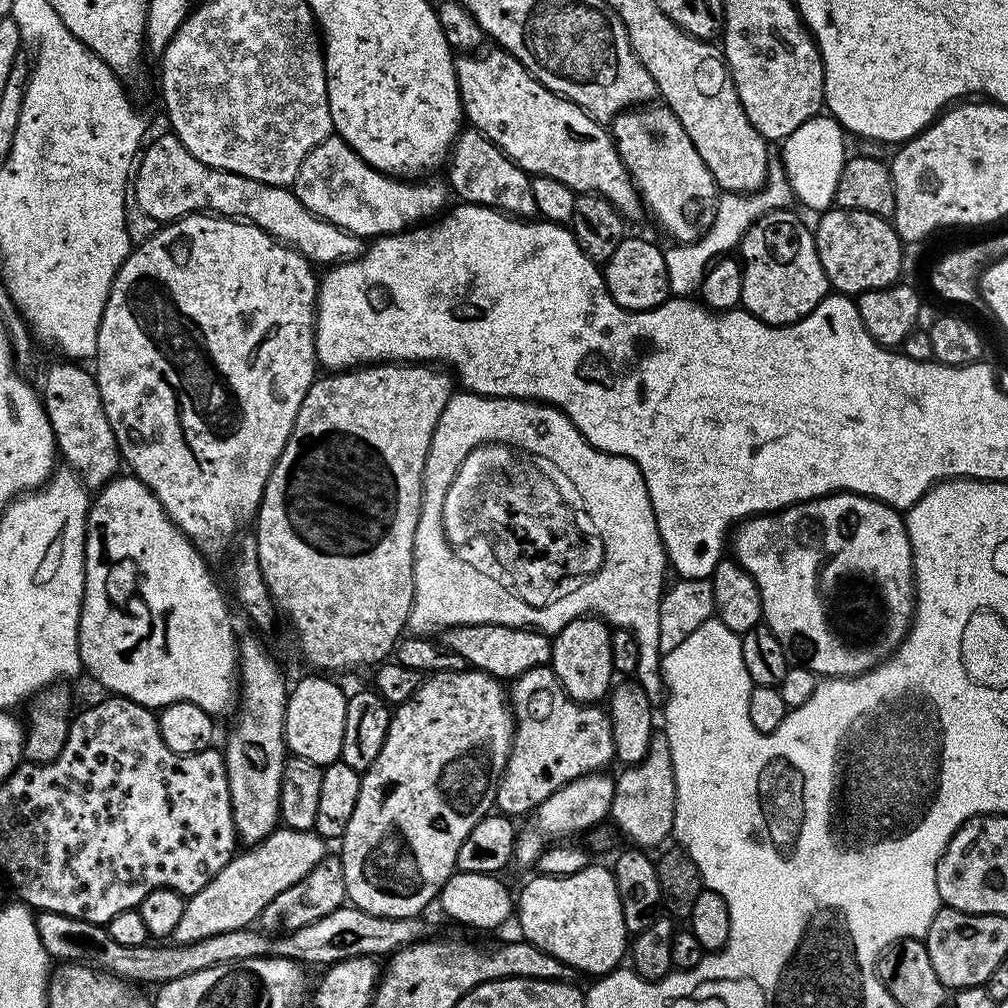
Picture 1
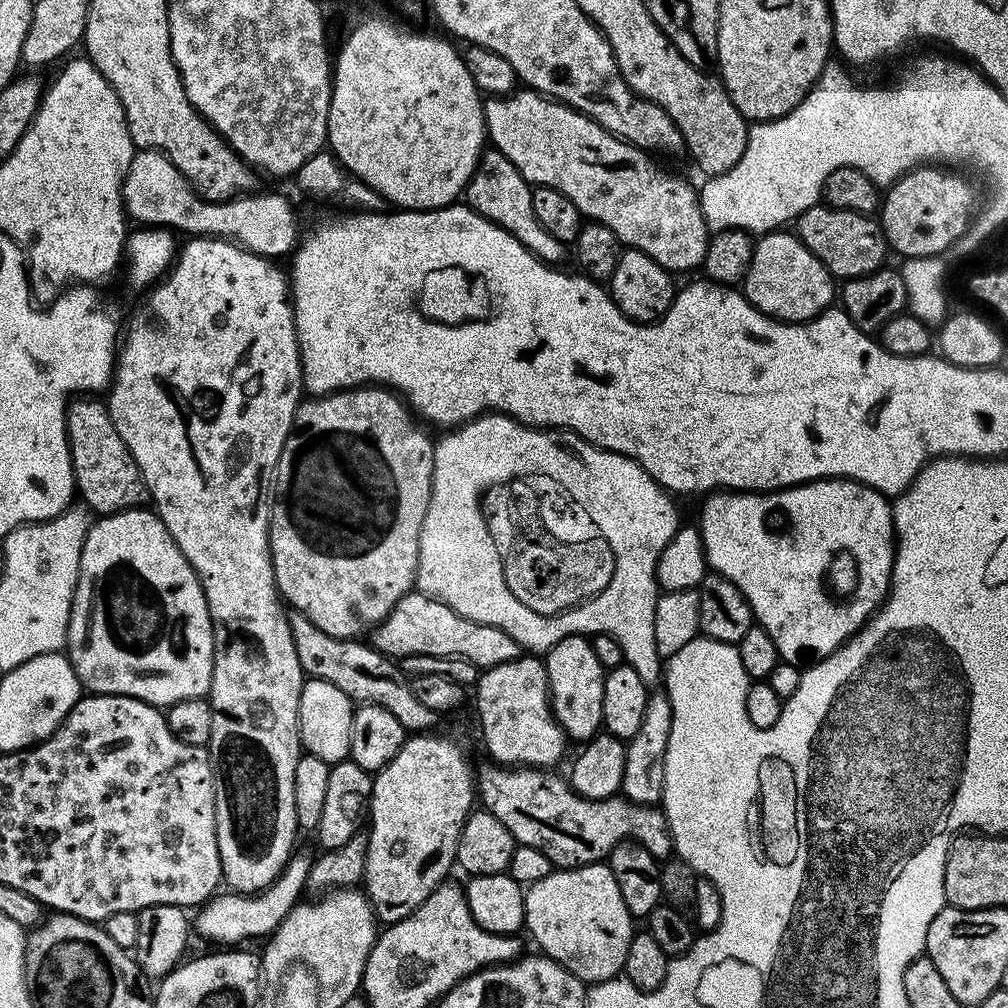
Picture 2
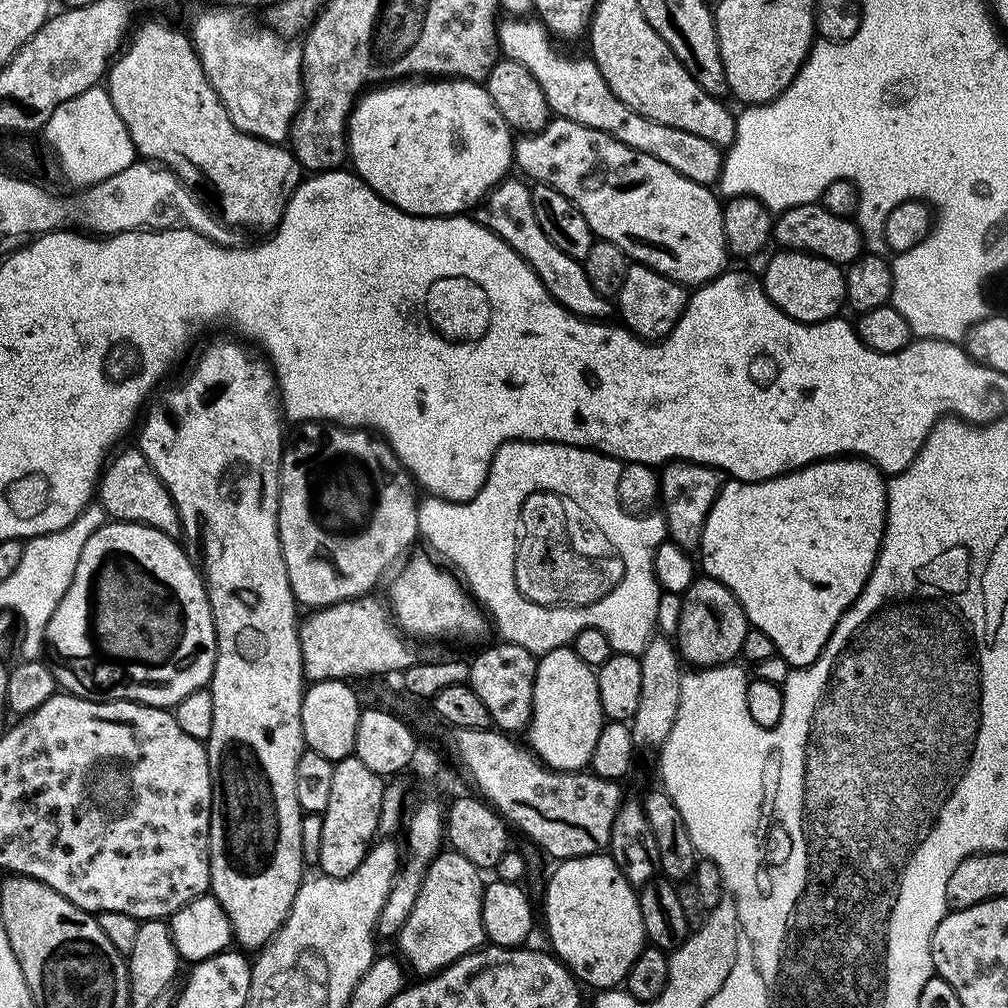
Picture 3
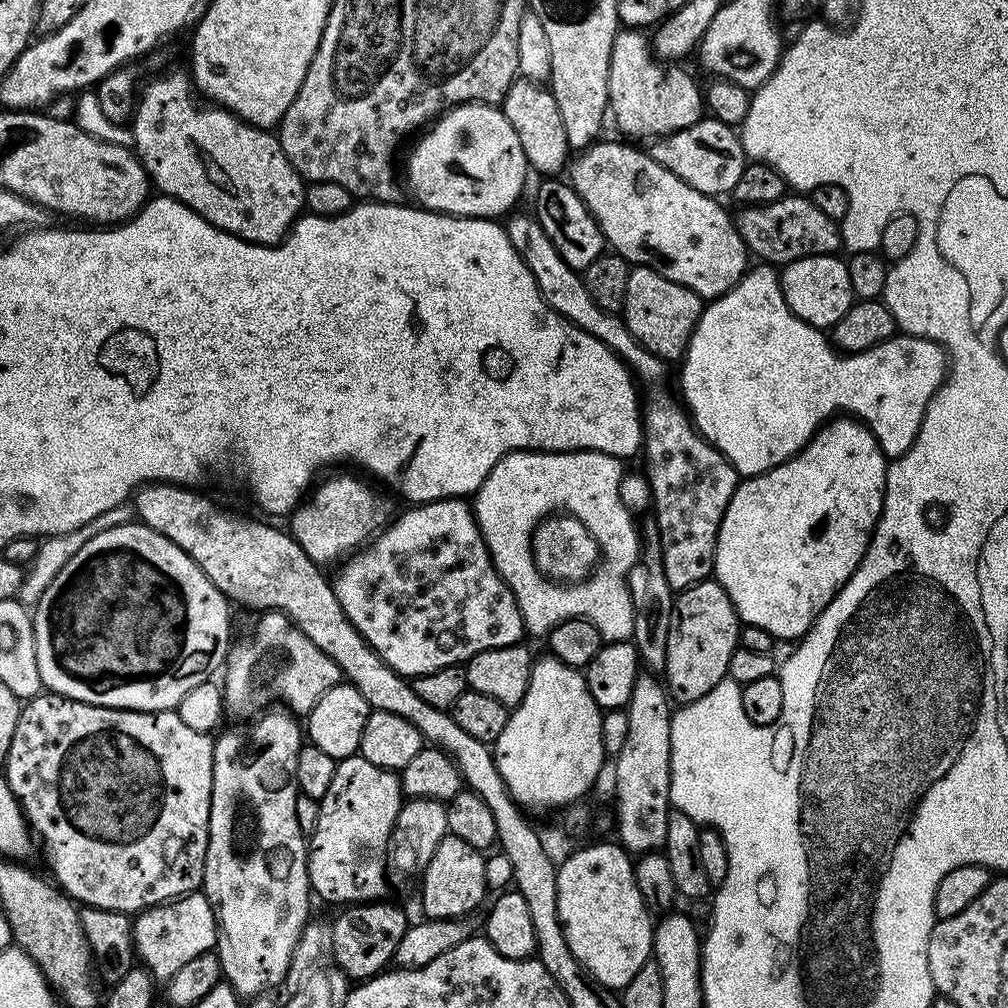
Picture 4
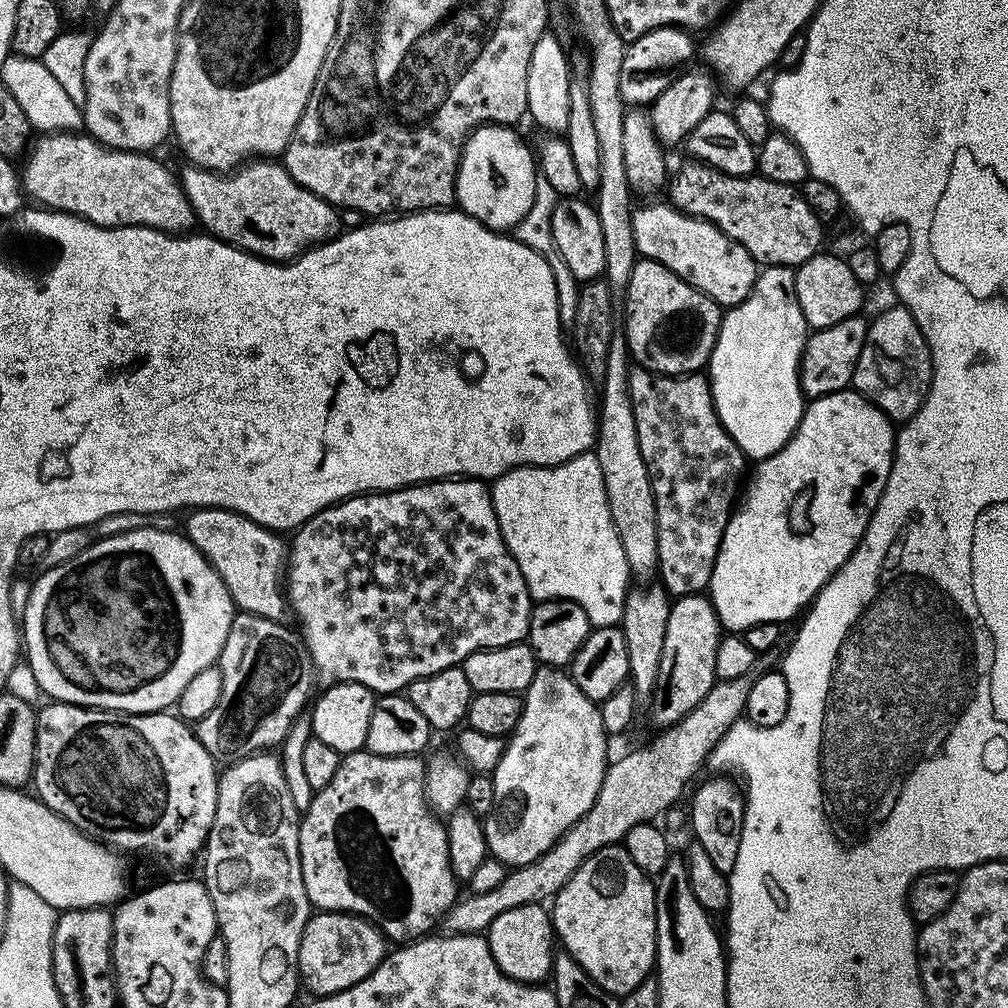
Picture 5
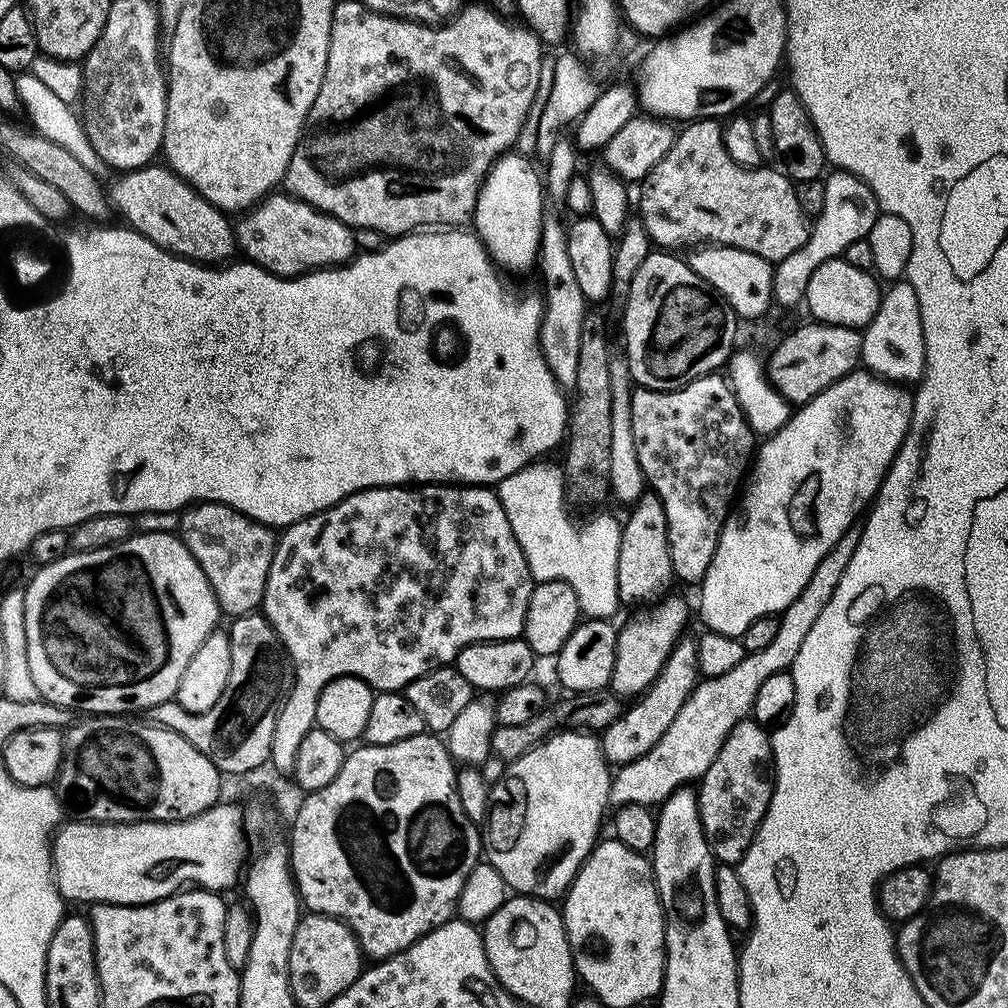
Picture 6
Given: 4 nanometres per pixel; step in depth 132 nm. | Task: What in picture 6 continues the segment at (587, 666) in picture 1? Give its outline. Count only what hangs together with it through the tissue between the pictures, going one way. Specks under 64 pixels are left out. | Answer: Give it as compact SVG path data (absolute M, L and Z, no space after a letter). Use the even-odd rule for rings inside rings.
M557 730L505 767L502 778L491 785L488 794L488 818L482 832L482 848L487 863L502 874L513 893L537 896L539 900L549 902L563 897L598 843L600 823L603 820L605 823L610 808L608 795L612 777L610 765L600 749L600 740L587 730Z

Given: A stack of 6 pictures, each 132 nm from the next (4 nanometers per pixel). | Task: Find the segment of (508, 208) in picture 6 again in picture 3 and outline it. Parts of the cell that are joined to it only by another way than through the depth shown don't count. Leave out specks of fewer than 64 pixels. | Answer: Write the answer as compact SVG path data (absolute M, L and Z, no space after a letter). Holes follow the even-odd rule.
M405 78L399 82L373 87L356 101L352 113L348 115L348 154L351 171L366 181L370 190L379 194L387 204L393 204L399 212L411 216L459 216L475 209L491 192L492 187L509 175L508 167L511 169L514 164L514 132L508 127L502 114L498 114L498 106L494 106L483 83L455 78Z

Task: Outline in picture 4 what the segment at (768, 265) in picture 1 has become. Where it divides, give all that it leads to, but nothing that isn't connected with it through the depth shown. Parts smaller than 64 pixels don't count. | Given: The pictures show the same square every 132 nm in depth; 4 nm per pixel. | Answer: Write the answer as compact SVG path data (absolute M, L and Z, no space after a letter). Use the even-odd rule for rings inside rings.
M836 254L831 256L807 256L806 258L798 258L794 262L783 265L778 272L780 289L786 298L786 306L790 306L792 313L798 318L802 318L802 322L806 322L810 326L821 330L832 329L844 317L846 310L850 310L850 306L854 303L848 265L843 259L839 260L840 258Z

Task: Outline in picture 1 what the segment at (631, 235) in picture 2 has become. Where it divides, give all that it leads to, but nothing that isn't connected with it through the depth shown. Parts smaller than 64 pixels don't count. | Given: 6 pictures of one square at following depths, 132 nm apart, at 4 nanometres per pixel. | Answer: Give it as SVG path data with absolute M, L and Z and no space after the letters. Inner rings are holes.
M499 46L493 49L493 52L460 54L455 57L456 81L467 123L477 132L483 132L486 138L490 138L490 142L497 144L523 172L532 176L558 178L558 182L566 182L566 186L570 186L577 194L595 192L597 196L609 200L625 221L638 219L642 213L640 194L612 141L611 131L574 102L542 86L542 82L533 78L526 66L518 62L518 58Z

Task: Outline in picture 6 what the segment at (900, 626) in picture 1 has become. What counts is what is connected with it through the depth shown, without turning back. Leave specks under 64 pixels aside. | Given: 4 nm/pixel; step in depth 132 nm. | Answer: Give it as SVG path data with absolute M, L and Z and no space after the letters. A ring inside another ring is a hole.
M857 370L848 372L838 382L826 386L822 394L815 396L810 402L799 405L789 415L788 421L783 424L772 436L759 445L754 456L754 463L750 468L750 475L742 488L742 495L739 497L738 506L733 507L728 513L728 520L724 523L724 529L718 542L718 550L714 550L714 562L710 562L710 570L706 570L706 578L699 584L700 592L700 616L704 619L703 627L709 632L726 634L727 636L743 637L746 626L754 622L754 618L763 616L774 616L784 611L798 594L802 594L802 586L810 582L810 574L814 574L814 569L826 554L848 533L849 528L857 523L856 515L863 513L877 499L880 484L884 477L888 475L888 469L892 467L893 460L896 459L900 443L906 438L908 427L912 421L912 401L913 393L907 387L891 383L880 376L875 376L873 372L867 370Z

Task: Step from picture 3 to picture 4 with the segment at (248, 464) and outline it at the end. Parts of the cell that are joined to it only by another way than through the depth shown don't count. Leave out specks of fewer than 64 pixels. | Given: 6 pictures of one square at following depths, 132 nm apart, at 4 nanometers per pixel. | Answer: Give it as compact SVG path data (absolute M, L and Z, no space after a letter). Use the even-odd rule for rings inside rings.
M279 710L280 712L272 711L265 711L259 718L245 723L243 726L236 726L233 732L221 731L215 737L212 750L212 805L210 806L208 849L206 850L202 892L216 909L218 955L223 979L226 981L227 987L232 988L240 998L245 998L245 996L248 996L247 998L255 998L261 994L271 993L280 987L288 973L288 967L292 961L294 950L300 941L300 936L304 933L304 929L310 920L310 917L308 917L308 896L310 897L308 846L306 843L306 833L298 826L298 814L296 813L296 797L298 795L296 767L298 766L298 754L302 747L302 728L301 725L300 728L296 725L297 717L295 715L289 714L284 710Z

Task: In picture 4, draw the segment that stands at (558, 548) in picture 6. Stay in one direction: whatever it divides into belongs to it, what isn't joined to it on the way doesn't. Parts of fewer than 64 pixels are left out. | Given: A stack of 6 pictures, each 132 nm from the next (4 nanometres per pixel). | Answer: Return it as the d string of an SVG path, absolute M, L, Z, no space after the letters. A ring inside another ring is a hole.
M511 452L506 454L494 466L494 470L490 470L490 474L482 482L482 486L474 493L474 511L476 513L476 521L480 527L480 533L484 535L484 541L488 547L490 558L494 562L494 566L498 570L498 574L506 582L506 586L514 594L514 598L518 602L518 610L524 619L524 627L527 635L547 637L554 626L558 626L567 620L589 620L598 630L601 641L611 642L613 640L628 640L634 630L634 606L630 598L630 590L628 589L627 575L629 570L637 564L642 555L642 536L638 531L638 524L632 521L632 516L628 513L628 508L624 504L620 504L620 479L624 476L624 468L619 459L610 454L602 454L601 452ZM555 513L568 513L580 523L585 524L586 530L593 535L600 546L608 544L608 553L606 551L602 556L602 563L595 569L587 579L581 580L579 583L559 583L550 579L542 578L541 572L536 568L535 558L532 555L532 536L536 532L536 527L540 521Z

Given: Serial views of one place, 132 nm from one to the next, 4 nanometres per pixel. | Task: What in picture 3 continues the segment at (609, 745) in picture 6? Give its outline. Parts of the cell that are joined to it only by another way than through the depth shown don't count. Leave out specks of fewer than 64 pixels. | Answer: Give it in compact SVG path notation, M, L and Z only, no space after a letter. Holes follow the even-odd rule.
M697 578L693 580L692 585L682 594L681 617L678 618L678 626L674 635L674 643L683 659L692 664L697 664L697 669L718 668L721 666L731 665L732 659L737 659L742 650L742 641L745 640L746 634L750 627L746 614L734 598L732 591L722 582L711 578Z

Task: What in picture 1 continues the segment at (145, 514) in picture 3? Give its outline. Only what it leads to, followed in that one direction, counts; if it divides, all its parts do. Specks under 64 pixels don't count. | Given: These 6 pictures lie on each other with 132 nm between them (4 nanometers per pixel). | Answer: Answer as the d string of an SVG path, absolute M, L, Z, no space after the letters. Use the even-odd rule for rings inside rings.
M67 358L61 361L61 364L49 366L42 387L44 409L54 430L56 450L85 488L99 490L105 488L108 481L121 471L120 447L114 438L114 430L110 430L110 418L106 418L95 375L89 369L88 372L84 369L87 367Z

